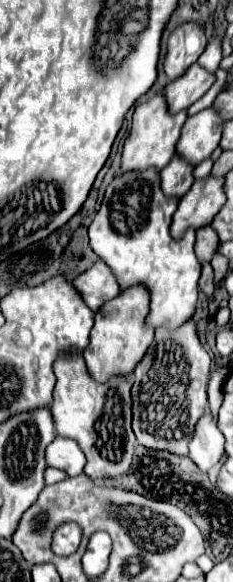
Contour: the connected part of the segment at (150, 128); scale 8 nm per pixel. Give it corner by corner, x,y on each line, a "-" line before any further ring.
163,91
155,93
145,103
137,105
133,113
133,121
131,121
131,133
125,139
121,169
123,171
145,171
147,167
155,167
157,171
161,171
167,165
167,161
171,161
171,157
175,155
175,143
179,141
179,131
185,119
187,119
185,111
179,111
175,115
169,113

